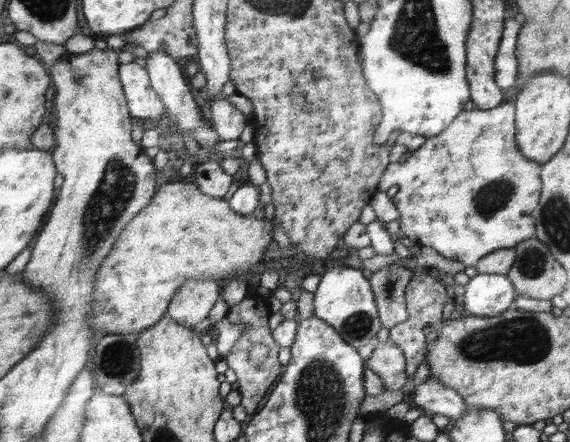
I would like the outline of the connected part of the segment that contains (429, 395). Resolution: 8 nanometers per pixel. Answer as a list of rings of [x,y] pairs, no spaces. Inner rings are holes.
[[[430,374],[427,379],[414,388],[412,406],[420,407],[429,415],[445,415],[451,422],[458,421],[464,415],[467,406],[455,389],[442,385]]]

